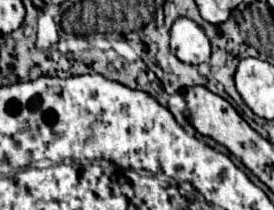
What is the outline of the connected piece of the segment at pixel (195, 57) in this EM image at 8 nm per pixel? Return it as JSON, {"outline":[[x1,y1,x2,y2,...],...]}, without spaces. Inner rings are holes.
{"outline":[[178,17,170,29,172,53,190,65,200,65,210,59,210,41,204,31,188,17]]}

